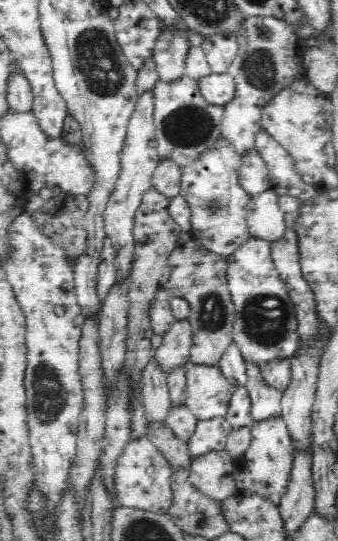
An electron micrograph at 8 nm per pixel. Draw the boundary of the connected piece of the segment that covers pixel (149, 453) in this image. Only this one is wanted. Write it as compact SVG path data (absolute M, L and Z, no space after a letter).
M148 436L130 439L116 464L113 487L117 494L117 502L122 506L168 514L173 502L173 473L168 460L156 449Z

